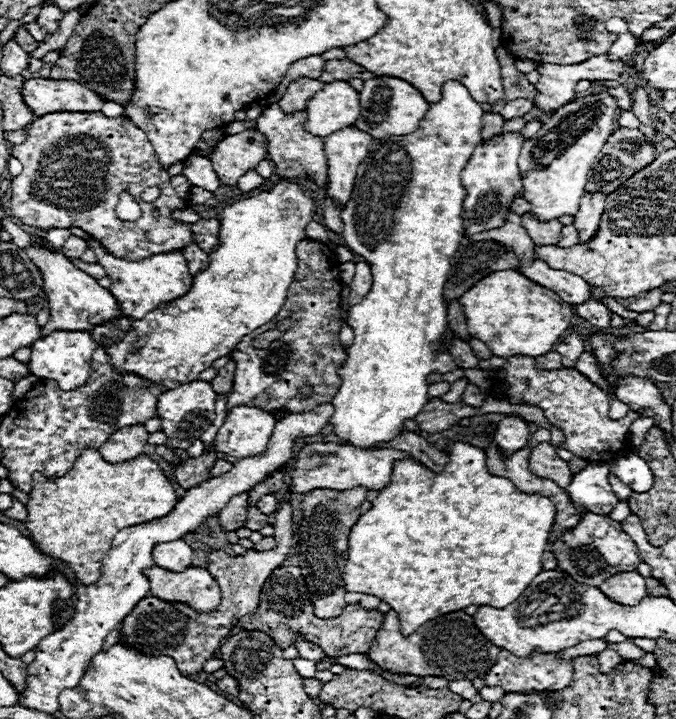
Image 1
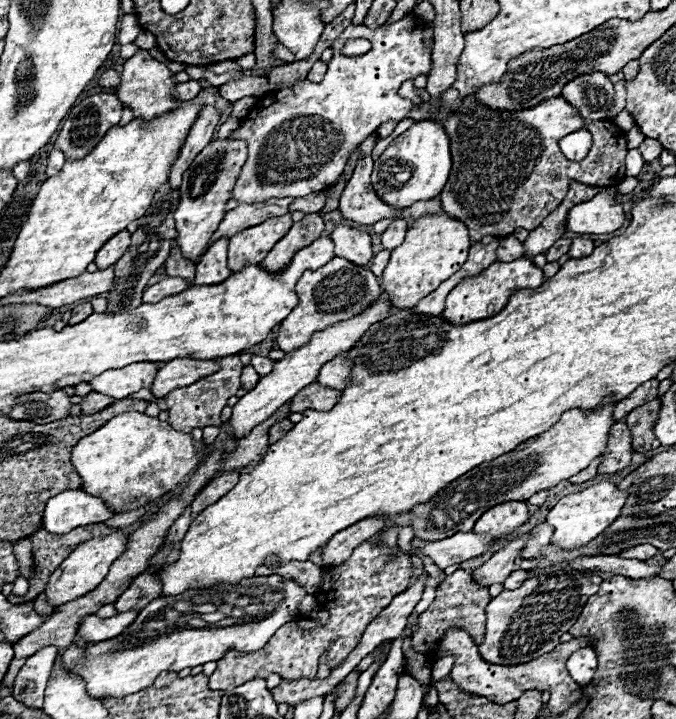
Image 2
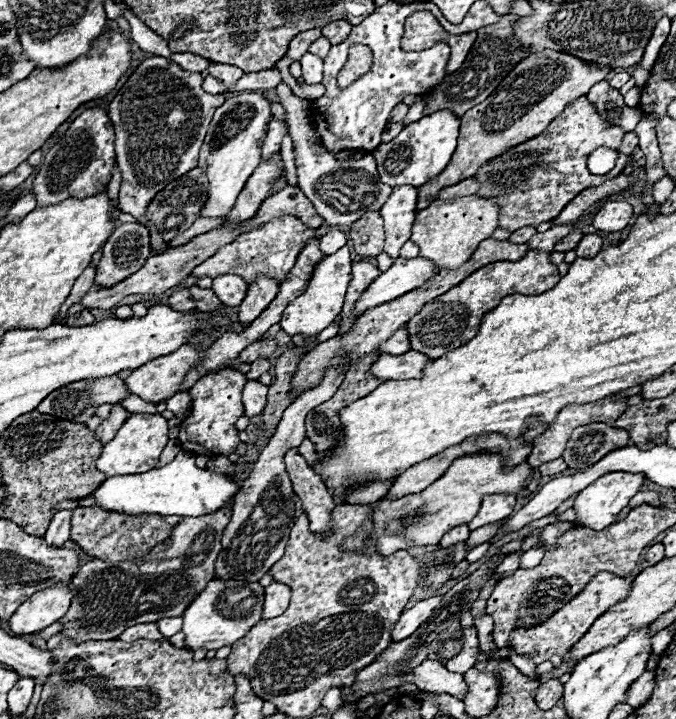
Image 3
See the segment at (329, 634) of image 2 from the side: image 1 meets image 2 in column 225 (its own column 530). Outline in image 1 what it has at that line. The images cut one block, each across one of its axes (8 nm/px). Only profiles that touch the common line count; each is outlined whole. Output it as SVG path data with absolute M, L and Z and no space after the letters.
M500 652L496 666L490 668L488 676L484 678L486 686L502 686L506 692L556 692L566 688L572 682L572 660L558 660L556 654L532 654L528 658L512 656L510 652Z

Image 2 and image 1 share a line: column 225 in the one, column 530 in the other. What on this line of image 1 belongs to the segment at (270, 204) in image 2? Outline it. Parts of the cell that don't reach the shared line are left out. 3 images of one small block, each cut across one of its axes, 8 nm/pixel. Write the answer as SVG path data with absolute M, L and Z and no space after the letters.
M524 214L522 220L524 220L524 228L526 228L528 236L534 240L536 246L548 246L548 244L554 246L554 244L558 244L560 230L562 230L562 224L558 220L542 224L536 218L532 218L530 214Z

